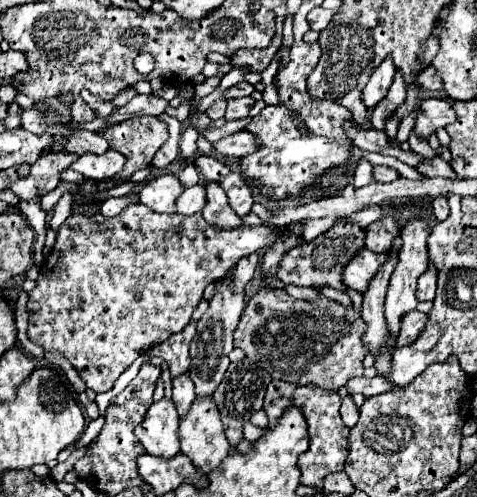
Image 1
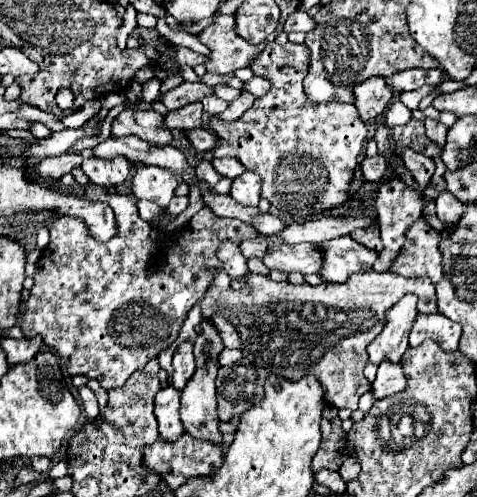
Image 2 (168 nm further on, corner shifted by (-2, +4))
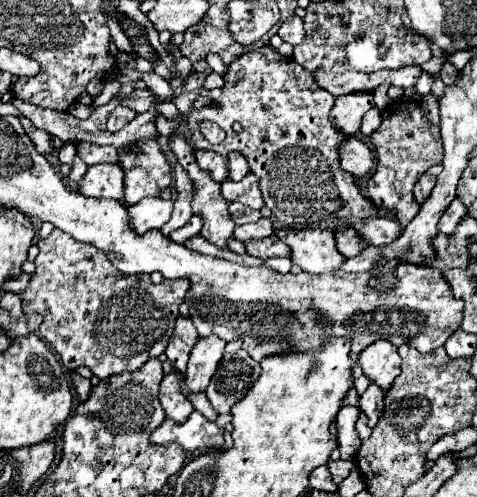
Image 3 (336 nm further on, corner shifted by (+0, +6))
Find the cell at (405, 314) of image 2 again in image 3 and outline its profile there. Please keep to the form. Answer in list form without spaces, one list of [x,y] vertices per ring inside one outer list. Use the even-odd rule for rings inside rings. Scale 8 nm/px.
[[[378,340],[364,348],[358,356],[358,362],[368,380],[380,386],[382,392],[388,392],[394,378],[400,374],[400,356],[396,346],[388,340]]]

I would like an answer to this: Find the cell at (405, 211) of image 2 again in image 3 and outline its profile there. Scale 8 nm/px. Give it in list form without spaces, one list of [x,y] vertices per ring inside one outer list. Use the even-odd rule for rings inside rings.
[[[398,98],[382,110],[382,124],[370,134],[370,144],[376,150],[376,168],[368,180],[368,198],[372,198],[378,208],[392,212],[402,226],[408,226],[420,210],[412,194],[414,184],[430,166],[442,162],[440,128],[428,122],[420,102]]]

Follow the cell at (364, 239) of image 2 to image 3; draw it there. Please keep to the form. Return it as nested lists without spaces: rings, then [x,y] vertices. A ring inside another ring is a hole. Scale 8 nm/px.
[[[340,228],[340,232],[336,230],[334,232],[334,240],[336,240],[338,252],[342,256],[346,256],[346,258],[358,256],[362,252],[362,248],[364,248],[364,244],[360,242],[360,238],[358,238],[358,234],[356,234],[354,228],[348,228],[348,230],[346,228]]]

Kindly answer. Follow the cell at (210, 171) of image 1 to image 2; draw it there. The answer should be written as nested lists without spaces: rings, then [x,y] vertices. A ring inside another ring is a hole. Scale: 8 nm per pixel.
[[[212,158],[212,166],[218,174],[226,178],[238,178],[238,174],[244,172],[244,166],[236,158]]]

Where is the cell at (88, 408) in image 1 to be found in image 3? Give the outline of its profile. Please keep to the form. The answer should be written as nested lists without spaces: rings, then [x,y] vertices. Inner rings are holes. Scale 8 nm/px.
[[[70,372],[70,376],[72,376],[72,382],[74,382],[74,388],[76,388],[76,392],[78,392],[80,400],[84,402],[84,400],[88,398],[88,394],[90,394],[90,388],[92,388],[90,380],[82,378],[82,376],[80,376],[80,374],[76,374],[76,372]]]

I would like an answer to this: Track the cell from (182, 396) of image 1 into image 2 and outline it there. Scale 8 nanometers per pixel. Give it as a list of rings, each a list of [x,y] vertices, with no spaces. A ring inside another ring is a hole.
[[[182,342],[172,358],[172,386],[176,390],[184,390],[184,386],[188,384],[188,380],[194,376],[196,372],[196,364],[194,364],[194,354],[192,354],[192,342]]]

